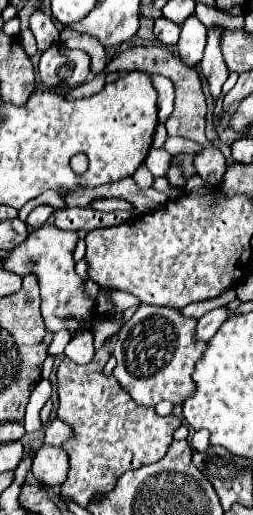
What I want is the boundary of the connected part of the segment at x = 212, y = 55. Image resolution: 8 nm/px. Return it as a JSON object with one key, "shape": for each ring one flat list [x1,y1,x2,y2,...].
{"shape":[[215,25,215,27,209,29,205,55,201,59,201,69,203,69,203,75,209,81,213,97,221,95,221,87,229,77,229,69,227,69,223,53,221,53,221,35,223,35,223,27,221,25]]}

